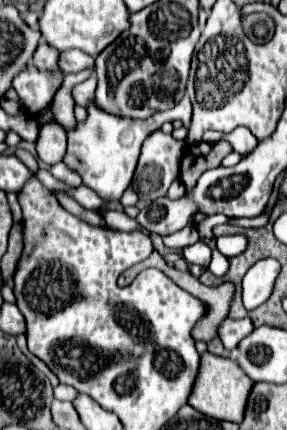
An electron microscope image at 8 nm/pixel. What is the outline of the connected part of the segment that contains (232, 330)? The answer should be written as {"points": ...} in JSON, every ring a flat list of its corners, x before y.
{"points":[[248,316,242,318,242,320,230,320,230,318,226,318,222,322,222,326,220,326,220,340,222,340,222,344,224,344,226,350,230,350,232,354,236,354,240,340,246,338,248,334,252,334,252,330,254,330,254,324,252,324,252,320]]}

